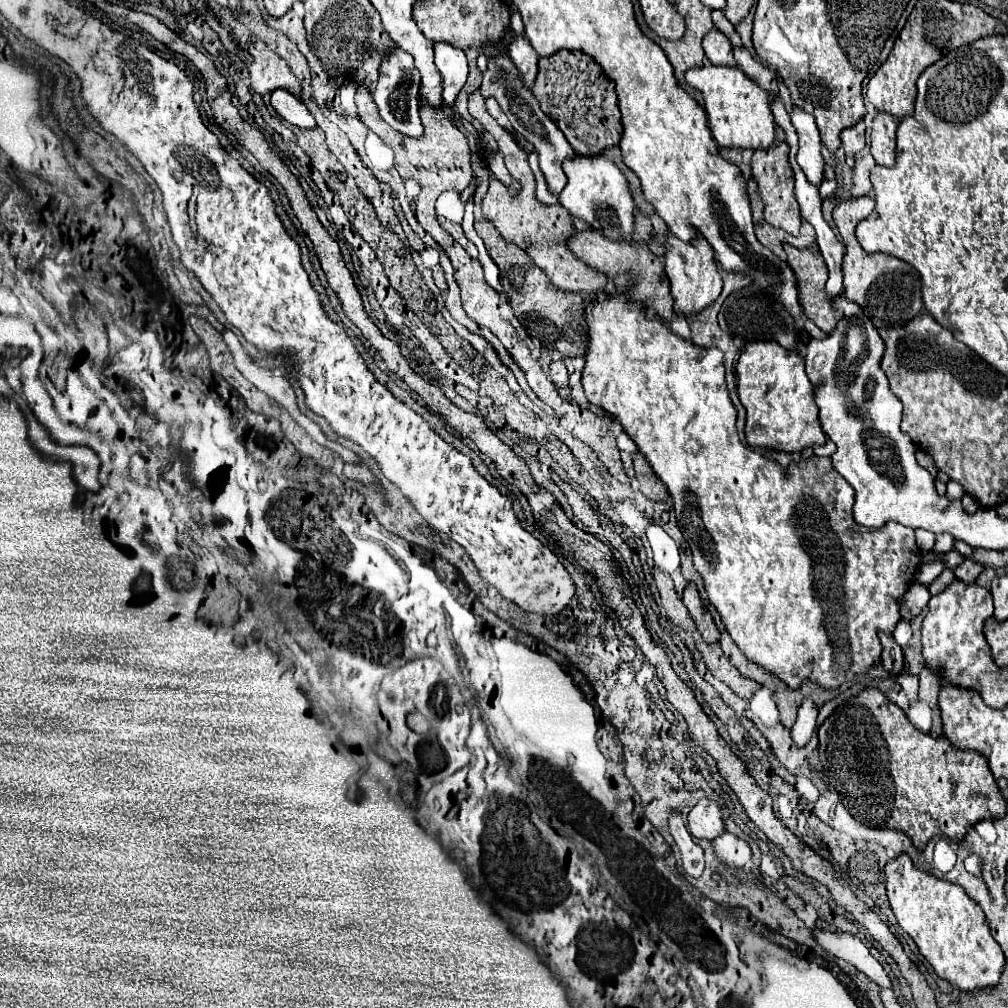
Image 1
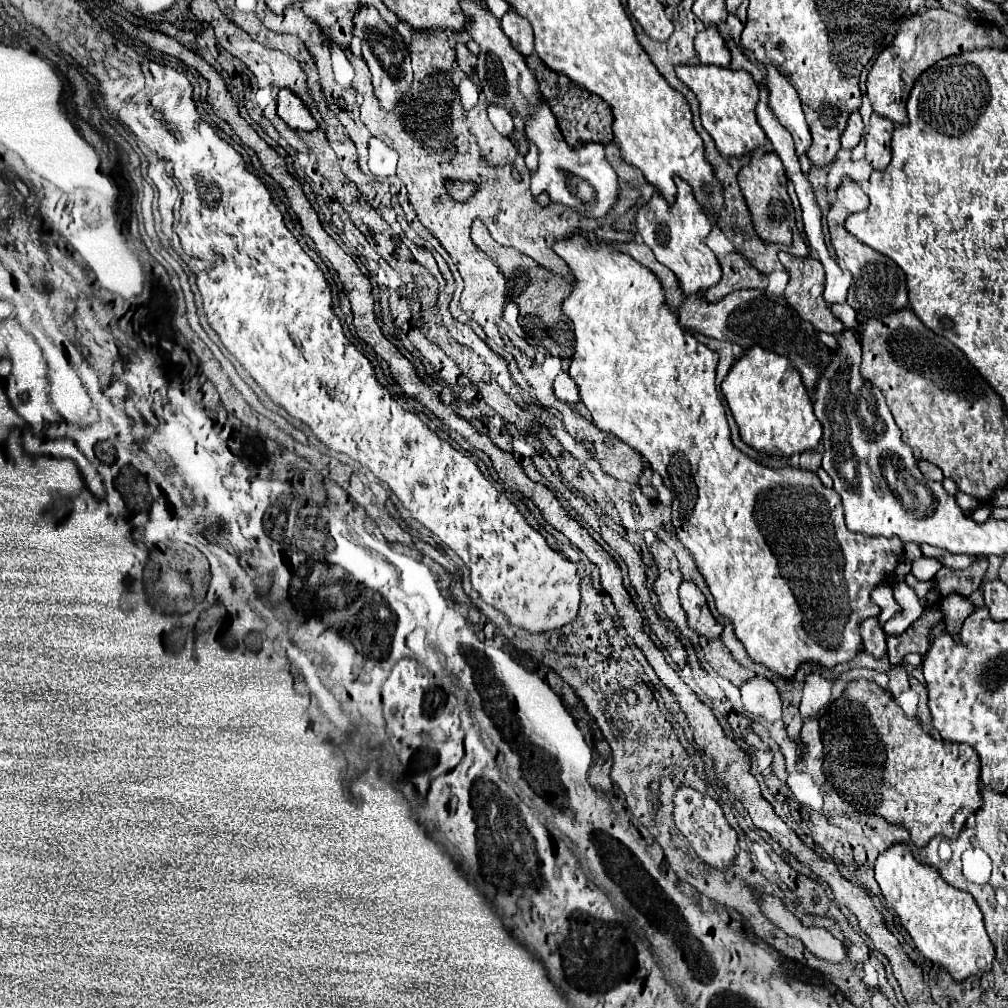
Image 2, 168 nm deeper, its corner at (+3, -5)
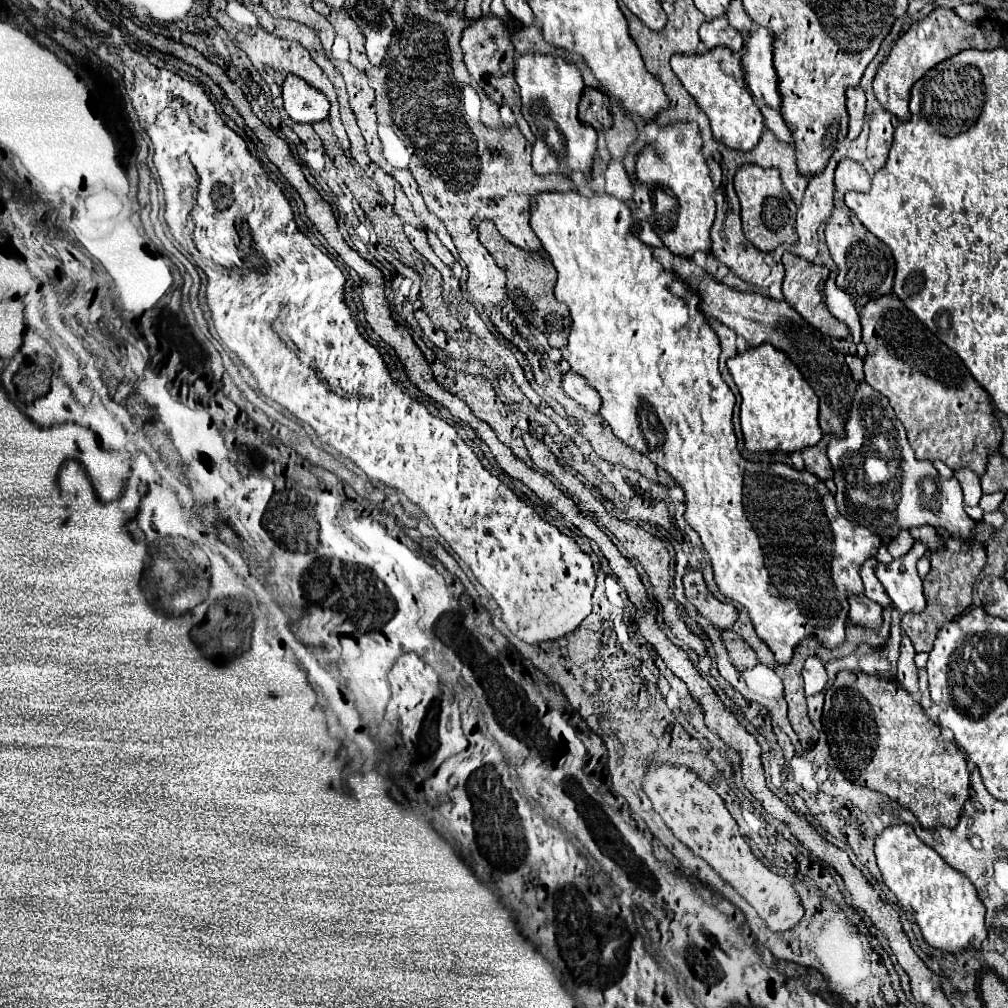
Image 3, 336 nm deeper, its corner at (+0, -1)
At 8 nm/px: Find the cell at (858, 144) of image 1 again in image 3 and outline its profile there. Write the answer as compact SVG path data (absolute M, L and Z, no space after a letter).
M849 88L847 90L847 112L849 112L849 140L855 140L861 134L863 128L863 116L865 116L865 92L861 88Z

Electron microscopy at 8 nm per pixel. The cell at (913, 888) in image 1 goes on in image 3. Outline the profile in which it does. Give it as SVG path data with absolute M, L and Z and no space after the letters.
M897 824L885 828L877 838L875 838L875 854L877 854L877 866L881 870L883 882L887 888L897 896L899 904L913 912L915 922L921 928L921 934L925 942L933 948L939 948L943 952L963 952L967 948L981 948L981 942L987 938L987 926L985 926L985 906L977 896L975 886L957 870L953 870L933 848L925 846L913 832L909 824Z

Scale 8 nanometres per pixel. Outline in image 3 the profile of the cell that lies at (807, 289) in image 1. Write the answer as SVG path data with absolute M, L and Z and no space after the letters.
M783 254L783 264L785 264L785 278L783 278L783 296L785 300L817 330L821 330L823 334L835 336L835 338L847 338L849 336L849 328L839 322L825 306L823 302L823 278L821 274L815 272L813 264L809 264L807 260L795 256L795 254Z

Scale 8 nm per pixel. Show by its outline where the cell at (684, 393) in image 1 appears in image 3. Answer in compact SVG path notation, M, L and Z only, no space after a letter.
M567 192L567 194L539 194L537 198L533 198L531 202L531 228L537 234L537 238L541 240L543 248L547 250L547 254L551 256L553 266L559 272L557 278L557 286L555 286L555 298L559 302L565 302L569 306L573 324L571 324L571 334L569 334L569 364L571 370L581 374L591 388L595 388L601 396L601 408L599 414L601 418L605 418L605 422L613 428L613 434L623 440L627 446L641 450L651 462L655 462L659 468L663 468L665 472L671 474L671 478L683 488L685 492L685 520L687 524L699 534L711 564L713 564L713 572L715 572L715 584L719 586L719 594L725 596L727 600L739 602L747 612L749 618L755 626L757 636L771 648L771 652L775 654L775 660L779 664L787 664L793 658L793 652L797 648L797 644L803 638L815 638L819 644L827 646L827 648L837 648L845 642L845 626L849 622L849 594L857 594L863 596L863 582L859 576L859 570L863 566L865 560L875 558L877 550L883 546L881 536L871 534L867 528L849 522L845 516L839 514L837 504L833 494L829 492L829 488L825 486L823 480L819 480L815 474L807 472L807 470L795 470L789 464L765 464L765 462L749 462L741 456L739 448L737 448L737 438L733 432L733 406L735 406L735 396L729 390L729 386L723 382L719 368L717 368L717 360L721 354L721 346L719 346L719 338L717 334L713 334L713 330L709 328L705 316L697 310L699 304L699 296L695 292L691 292L691 288L687 284L683 284L681 280L677 280L671 272L667 272L665 268L659 266L659 262L653 260L651 256L651 246L639 242L633 234L631 234L631 226L635 224L635 218L629 210L629 206L609 194L603 196L581 196L577 192Z

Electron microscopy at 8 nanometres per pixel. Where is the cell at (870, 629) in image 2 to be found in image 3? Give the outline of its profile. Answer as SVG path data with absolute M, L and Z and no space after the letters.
M861 596L861 598L849 598L849 604L851 604L851 608L849 608L851 624L871 628L871 630L881 628L883 608L877 602L869 600L867 596Z

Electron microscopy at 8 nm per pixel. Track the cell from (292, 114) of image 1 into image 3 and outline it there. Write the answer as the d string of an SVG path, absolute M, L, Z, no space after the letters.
M287 76L287 80L281 86L283 90L283 102L285 112L299 124L313 124L327 118L329 102L327 98L309 86L305 80L297 76Z

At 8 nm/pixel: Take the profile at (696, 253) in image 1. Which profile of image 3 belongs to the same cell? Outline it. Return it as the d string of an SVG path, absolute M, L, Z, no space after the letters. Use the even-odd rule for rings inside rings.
M679 122L661 128L659 138L643 150L637 160L637 182L633 200L653 226L663 246L675 256L693 258L697 250L711 252L711 226L715 222L713 182L699 152L701 138L697 124ZM677 136L683 136L679 142Z

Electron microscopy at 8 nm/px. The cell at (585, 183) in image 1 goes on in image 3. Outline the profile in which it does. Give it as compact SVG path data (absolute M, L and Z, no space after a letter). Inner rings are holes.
M523 54L515 60L515 80L521 88L523 116L537 136L533 146L533 170L537 174L565 174L567 178L571 178L573 172L581 172L585 180L589 180L597 158L597 132L577 120L577 104L585 88L577 68L563 58ZM561 142L565 146L563 158Z

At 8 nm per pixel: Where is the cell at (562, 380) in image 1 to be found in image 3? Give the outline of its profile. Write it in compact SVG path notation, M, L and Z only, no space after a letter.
M567 372L563 376L561 390L565 390L565 394L569 398L573 398L575 402L579 402L587 412L597 412L599 406L601 406L599 394L585 382L585 378L581 378L575 372Z

